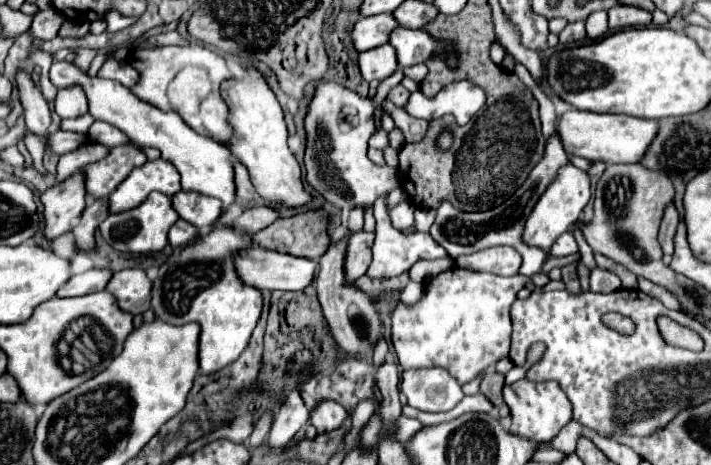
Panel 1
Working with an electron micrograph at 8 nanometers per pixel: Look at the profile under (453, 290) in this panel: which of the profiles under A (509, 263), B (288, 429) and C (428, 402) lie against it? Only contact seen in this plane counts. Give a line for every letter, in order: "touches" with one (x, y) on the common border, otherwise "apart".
A: touches (485, 271)
B: apart
C: touches (439, 366)

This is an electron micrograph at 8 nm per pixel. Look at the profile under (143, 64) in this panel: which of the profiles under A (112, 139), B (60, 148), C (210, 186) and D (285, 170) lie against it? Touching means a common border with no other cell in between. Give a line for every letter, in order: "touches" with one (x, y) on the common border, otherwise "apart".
A: apart
B: apart
C: touches (178, 115)
D: touches (226, 107)

